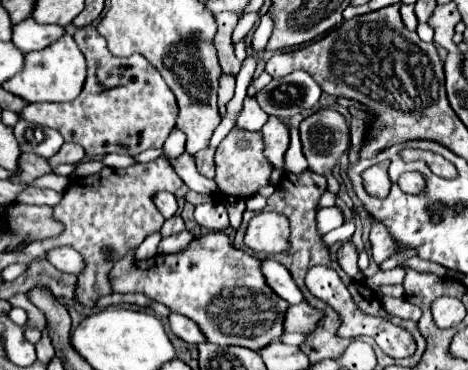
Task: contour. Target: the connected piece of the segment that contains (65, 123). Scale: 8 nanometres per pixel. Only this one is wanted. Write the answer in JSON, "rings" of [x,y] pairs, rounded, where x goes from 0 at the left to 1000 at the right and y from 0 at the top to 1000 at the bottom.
{"rings":[[[203,70],[169,76],[156,103],[186,162],[177,249],[156,276],[58,281],[41,303],[41,319],[130,357],[139,384],[173,389],[190,427],[241,411],[293,422],[318,400],[348,400],[353,373],[374,341],[382,286],[374,276],[374,254],[353,227],[335,184],[327,184],[301,146],[284,146],[276,157],[241,151]]]}

